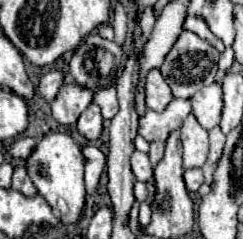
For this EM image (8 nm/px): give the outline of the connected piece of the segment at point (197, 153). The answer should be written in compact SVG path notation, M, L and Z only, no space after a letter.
M189 114L187 120L183 122L181 144L183 144L183 168L201 168L209 152L209 140L207 130L197 122L193 114Z

